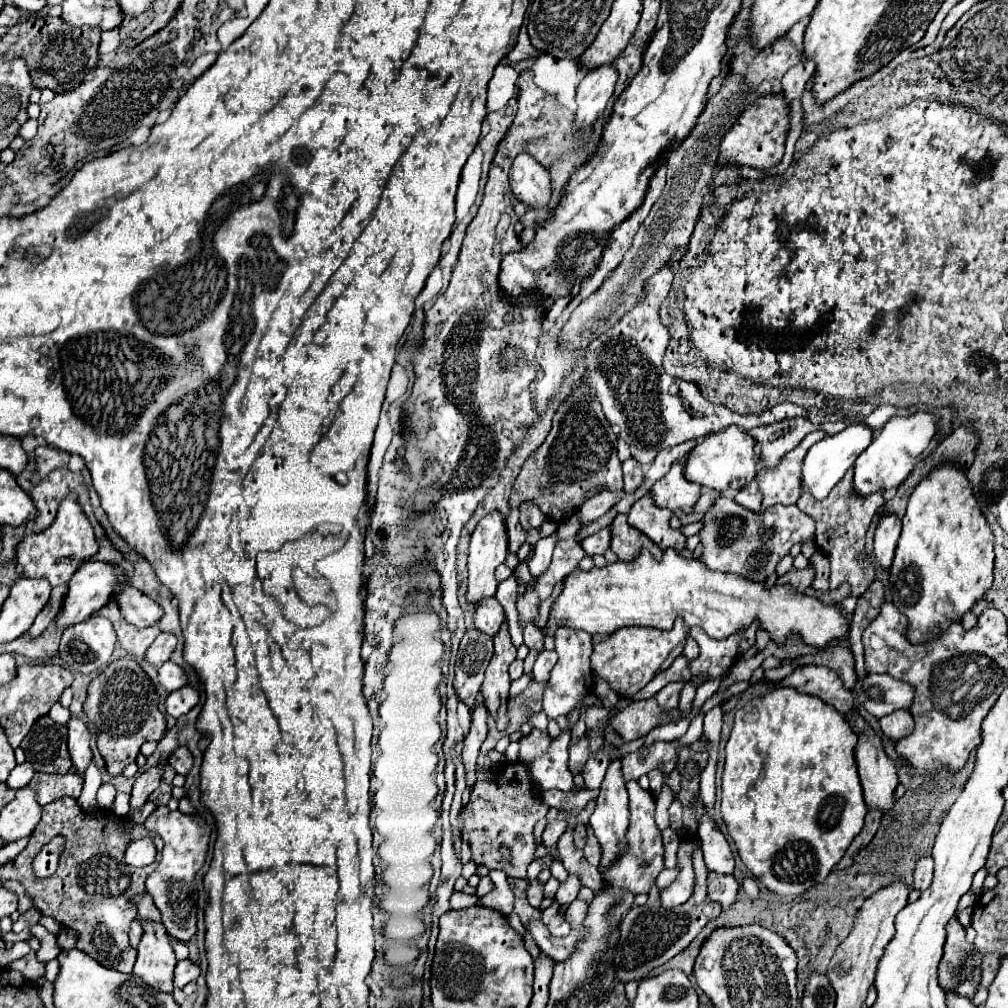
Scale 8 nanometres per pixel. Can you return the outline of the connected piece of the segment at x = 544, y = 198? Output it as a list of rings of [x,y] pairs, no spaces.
[[[522,152],[516,156],[510,168],[510,188],[514,196],[526,206],[546,206],[550,200],[548,170],[540,162],[536,162],[534,156]]]

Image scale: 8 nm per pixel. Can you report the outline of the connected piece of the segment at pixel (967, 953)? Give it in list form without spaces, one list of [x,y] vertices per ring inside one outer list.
[[[956,918],[946,924],[946,932],[948,938],[938,966],[938,984],[946,994],[952,992],[972,1000],[982,978],[982,954],[966,942],[966,930]]]

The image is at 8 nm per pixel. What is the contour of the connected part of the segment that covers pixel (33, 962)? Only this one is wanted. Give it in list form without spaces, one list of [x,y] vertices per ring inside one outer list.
[[[30,952],[28,956],[24,956],[24,958],[16,960],[16,962],[12,962],[8,968],[10,968],[10,970],[20,970],[28,980],[38,980],[38,978],[44,976],[46,964],[44,964],[44,962],[38,962],[36,952]]]

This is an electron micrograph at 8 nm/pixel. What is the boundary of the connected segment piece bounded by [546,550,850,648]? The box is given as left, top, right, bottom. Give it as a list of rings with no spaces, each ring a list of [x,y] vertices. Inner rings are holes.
[[[642,550],[640,556],[630,562],[618,560],[616,564],[590,572],[574,570],[564,580],[564,590],[552,604],[546,630],[554,634],[556,626],[570,626],[602,636],[624,626],[672,630],[678,616],[682,616],[690,628],[700,626],[708,636],[718,640],[746,630],[756,620],[774,644],[784,644],[788,636],[800,634],[802,644],[818,648],[828,646],[832,640],[848,642],[850,628],[850,616],[840,610],[838,604],[824,604],[818,598],[796,592],[788,584],[766,588],[764,582],[710,570],[700,560],[684,558],[676,550],[666,550],[660,562]]]

